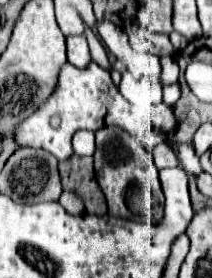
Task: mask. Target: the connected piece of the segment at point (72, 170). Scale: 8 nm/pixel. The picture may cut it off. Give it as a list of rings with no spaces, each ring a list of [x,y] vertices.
[[[73,155],[59,163],[63,189],[69,189],[77,193],[85,201],[85,211],[93,215],[107,213],[105,195],[97,185],[95,169],[93,169],[93,157],[79,157]]]

